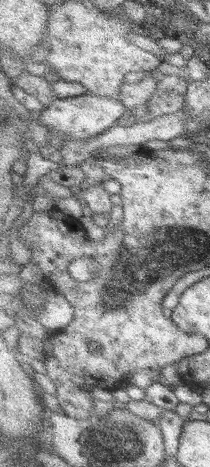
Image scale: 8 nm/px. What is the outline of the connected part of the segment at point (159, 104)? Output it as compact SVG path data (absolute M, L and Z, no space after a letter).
M172 74L164 76L152 96L152 101L148 103L150 115L144 117L142 121L147 122L183 109L187 104L186 92L189 85L184 79L181 80L180 76Z

